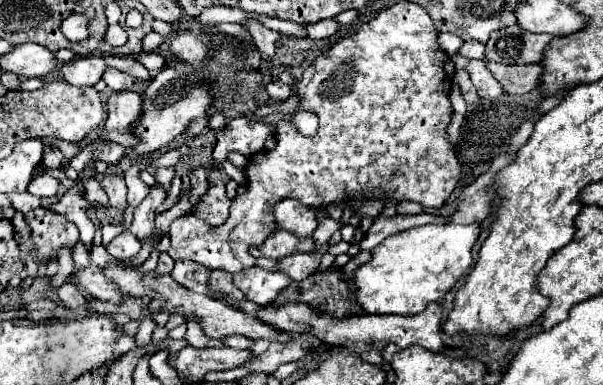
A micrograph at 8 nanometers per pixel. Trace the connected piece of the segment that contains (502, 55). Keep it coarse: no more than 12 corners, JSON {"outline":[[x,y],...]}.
{"outline":[[518,24],[490,34],[486,60],[536,64],[550,34]]}

